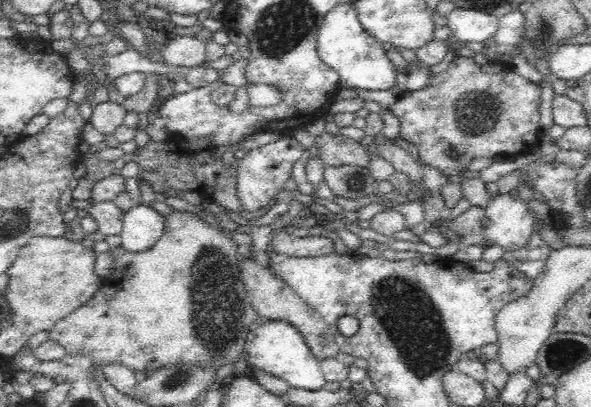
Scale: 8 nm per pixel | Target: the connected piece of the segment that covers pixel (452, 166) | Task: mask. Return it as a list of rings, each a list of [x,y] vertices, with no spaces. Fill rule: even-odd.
[[[456,57],[442,74],[432,77],[422,90],[406,91],[390,107],[400,122],[401,138],[418,148],[419,162],[435,166],[445,175],[458,175],[472,158],[513,157],[539,148],[541,86],[512,72],[500,62],[478,64],[472,57]]]

